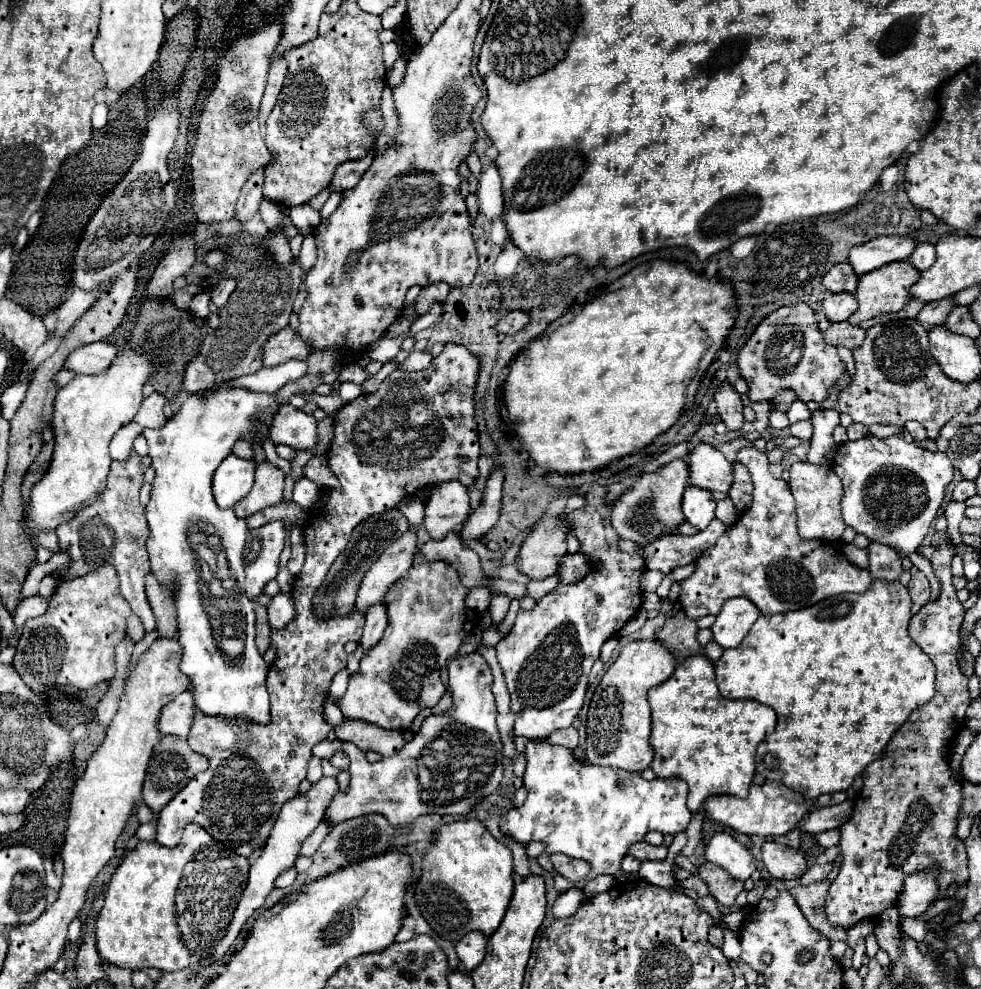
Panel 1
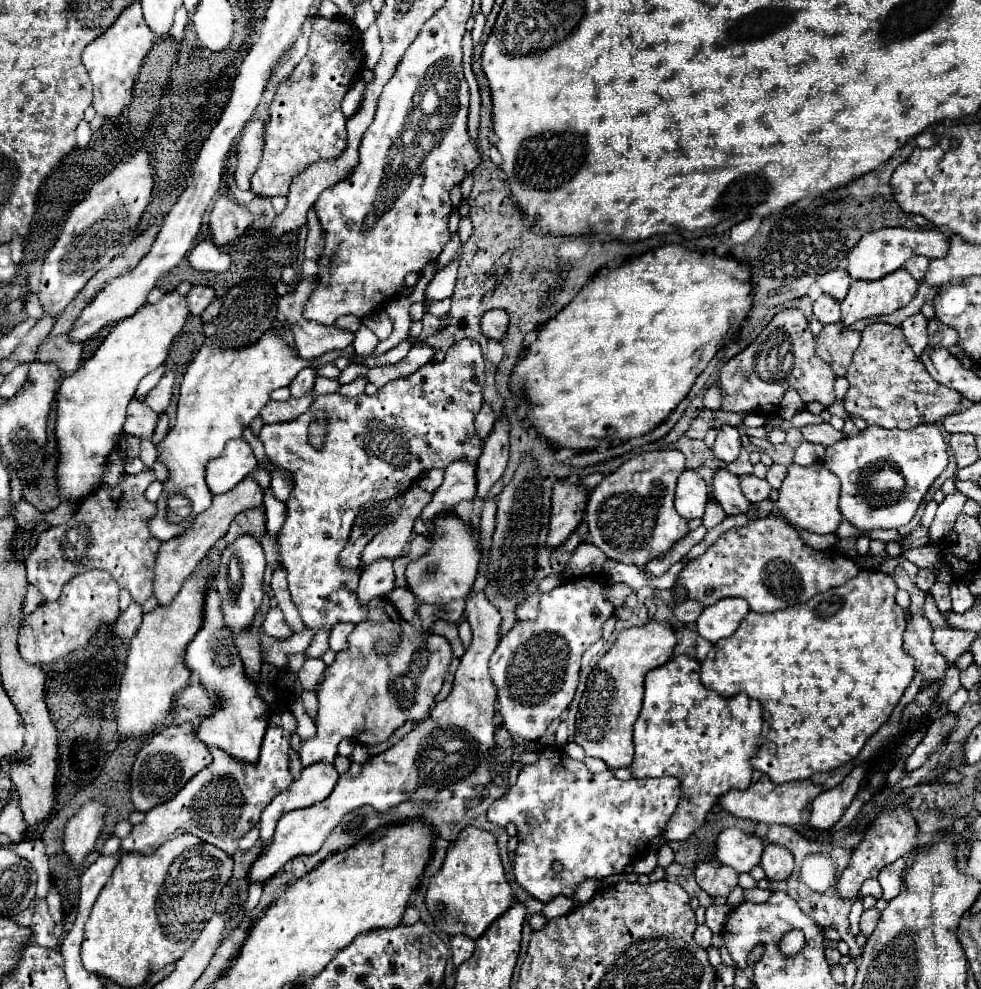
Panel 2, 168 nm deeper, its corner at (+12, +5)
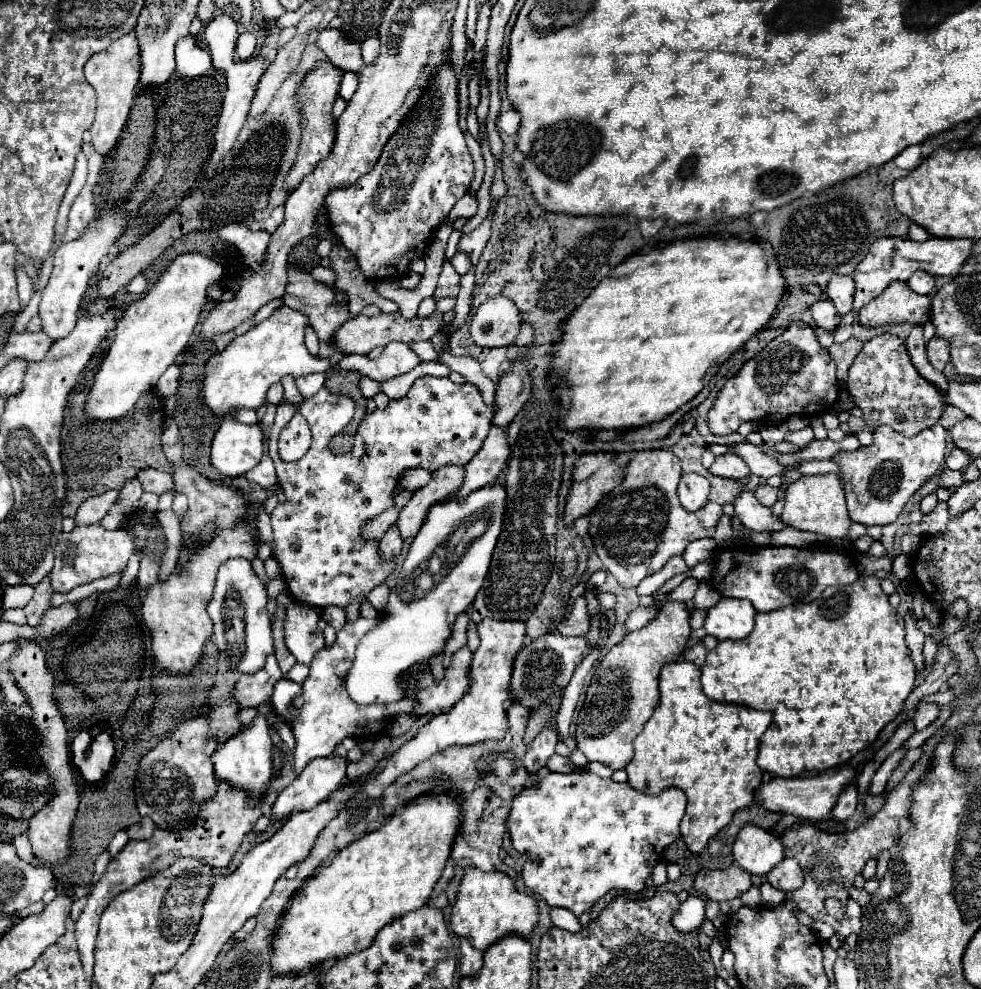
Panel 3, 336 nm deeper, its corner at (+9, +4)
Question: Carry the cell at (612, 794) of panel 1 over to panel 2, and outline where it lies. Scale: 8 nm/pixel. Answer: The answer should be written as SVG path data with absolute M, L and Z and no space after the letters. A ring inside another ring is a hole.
M551 747L539 753L537 763L523 765L517 783L503 795L503 799L493 801L487 811L487 819L499 827L507 827L509 823L517 827L519 847L513 865L515 879L527 893L547 903L557 895L571 897L573 889L587 877L603 879L613 873L621 873L631 863L631 859L647 851L653 837L663 835L665 825L679 803L679 797L681 783L675 777L621 781L609 767L603 773L591 773L581 761L567 757L563 749ZM553 861L563 865L561 873L553 873Z

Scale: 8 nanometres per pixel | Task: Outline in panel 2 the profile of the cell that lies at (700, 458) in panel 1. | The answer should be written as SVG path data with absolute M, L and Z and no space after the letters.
M717 469L713 475L713 495L721 503L727 515L739 515L745 513L749 507L749 501L743 497L739 489L739 479L729 473L727 469Z

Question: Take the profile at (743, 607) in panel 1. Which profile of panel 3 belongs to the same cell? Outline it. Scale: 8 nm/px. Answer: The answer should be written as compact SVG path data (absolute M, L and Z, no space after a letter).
M724 596L708 610L704 630L718 640L740 640L752 632L754 616L756 610L748 600Z

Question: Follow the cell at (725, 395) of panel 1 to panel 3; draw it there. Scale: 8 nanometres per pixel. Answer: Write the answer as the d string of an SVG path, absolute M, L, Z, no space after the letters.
M728 452L720 458L716 458L716 462L710 466L710 474L720 476L720 478L740 480L740 478L746 478L750 474L750 470L742 458L738 458L734 452Z

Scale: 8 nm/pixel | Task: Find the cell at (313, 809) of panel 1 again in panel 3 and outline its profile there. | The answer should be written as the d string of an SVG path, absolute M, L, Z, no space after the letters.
M334 754L328 758L314 758L296 780L278 794L272 808L272 820L286 818L292 812L312 810L338 788L344 776L346 760L342 756Z

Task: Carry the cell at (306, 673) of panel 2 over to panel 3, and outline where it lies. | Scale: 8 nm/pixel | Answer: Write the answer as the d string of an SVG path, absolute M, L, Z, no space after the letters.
M292 602L286 614L286 646L296 656L298 662L310 664L314 654L324 648L324 634L318 630L320 614L316 608Z

